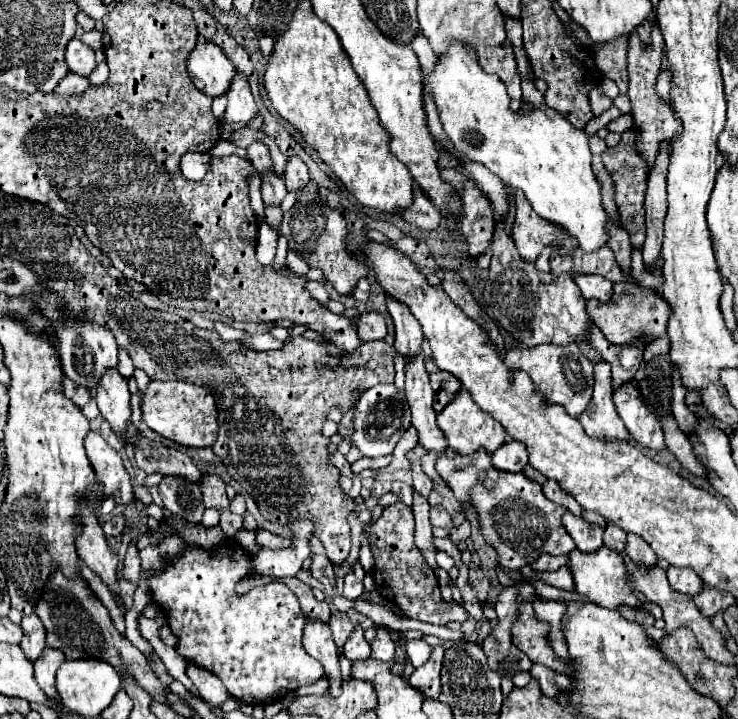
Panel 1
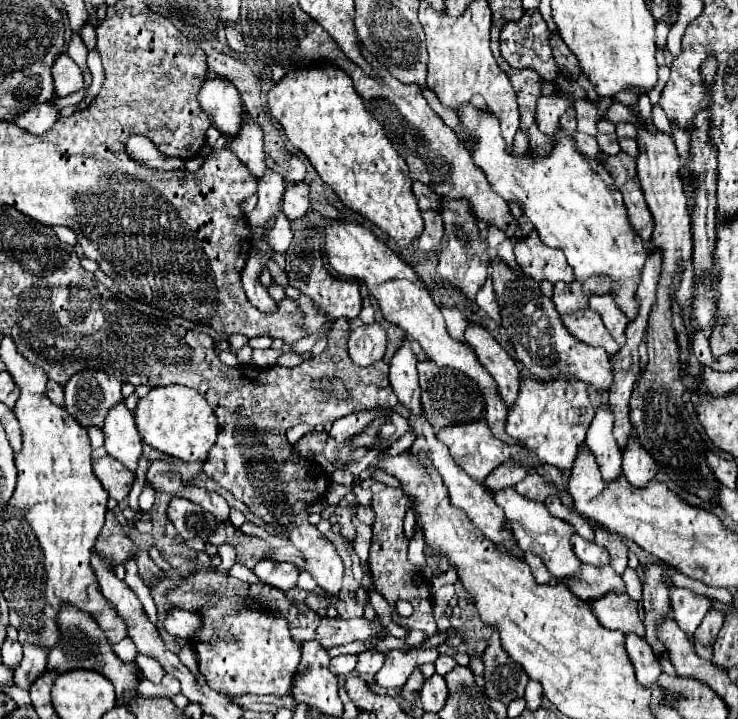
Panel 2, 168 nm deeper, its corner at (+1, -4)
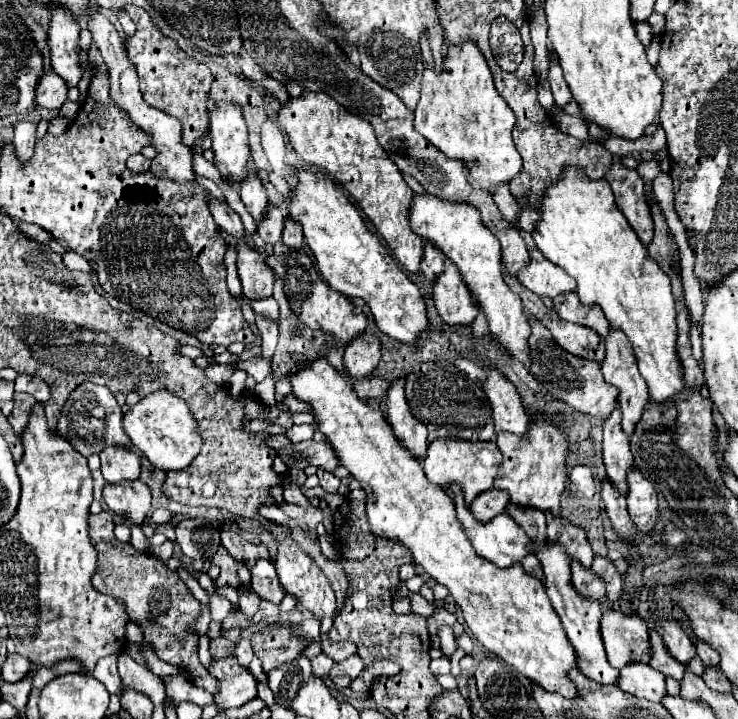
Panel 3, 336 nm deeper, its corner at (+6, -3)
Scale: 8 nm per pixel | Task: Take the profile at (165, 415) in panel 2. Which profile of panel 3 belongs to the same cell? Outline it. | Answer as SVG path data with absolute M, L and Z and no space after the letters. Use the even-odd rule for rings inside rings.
M158 390L150 396L142 398L138 404L128 408L122 418L122 426L130 438L130 442L160 470L182 470L190 466L190 462L198 456L202 448L200 428L194 424L186 402L178 400L178 396Z

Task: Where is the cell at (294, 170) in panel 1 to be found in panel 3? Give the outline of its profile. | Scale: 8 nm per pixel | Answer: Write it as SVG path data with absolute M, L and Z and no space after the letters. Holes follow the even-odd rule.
M290 218L286 220L282 242L284 242L284 246L288 246L290 250L298 250L298 248L302 246L302 230L298 228L298 224L290 224Z

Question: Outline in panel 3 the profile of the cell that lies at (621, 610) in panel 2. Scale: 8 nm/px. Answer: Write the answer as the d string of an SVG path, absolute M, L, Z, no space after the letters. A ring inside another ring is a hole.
M618 610L604 612L602 640L606 646L608 662L618 670L632 662L648 664L652 658L648 624L642 622L638 614L622 616Z

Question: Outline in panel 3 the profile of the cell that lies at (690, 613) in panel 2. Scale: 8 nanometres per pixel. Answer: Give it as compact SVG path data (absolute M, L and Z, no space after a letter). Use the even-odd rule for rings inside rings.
M674 620L662 622L660 636L662 636L664 644L666 644L668 654L670 654L674 660L678 660L680 664L688 664L688 662L696 656L694 642L692 642L690 636L680 628L678 622L674 622Z

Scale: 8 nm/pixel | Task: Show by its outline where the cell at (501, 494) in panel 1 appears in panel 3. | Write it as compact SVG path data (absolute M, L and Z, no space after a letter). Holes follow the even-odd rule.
M546 544L540 552L536 552L536 556L540 558L542 568L544 568L546 594L552 602L552 608L560 616L564 632L578 656L578 670L586 678L594 680L596 684L604 684L604 686L616 684L620 672L608 664L602 636L600 636L600 618L602 618L600 602L590 604L590 600L578 600L578 596L574 596L574 588L570 588L570 564L566 564L566 556L562 556L562 548L554 548L552 544Z

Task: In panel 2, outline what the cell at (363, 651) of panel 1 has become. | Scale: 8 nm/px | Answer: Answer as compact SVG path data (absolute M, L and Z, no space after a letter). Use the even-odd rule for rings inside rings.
M339 655L331 661L331 671L335 675L349 675L357 667L357 655Z

